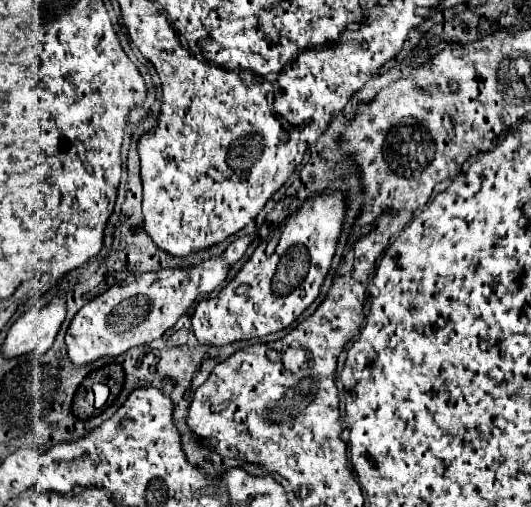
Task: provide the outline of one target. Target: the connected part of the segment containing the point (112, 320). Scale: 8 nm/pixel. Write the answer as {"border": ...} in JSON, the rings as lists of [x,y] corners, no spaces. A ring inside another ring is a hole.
{"border":[[[252,237],[234,239],[222,257],[214,257],[192,269],[160,269],[156,273],[130,275],[128,281],[112,285],[106,293],[88,301],[70,321],[66,331],[66,353],[74,365],[88,365],[104,355],[122,355],[132,347],[146,345],[160,339],[190,307],[192,303],[212,293],[226,281],[228,267],[242,259]]]}

